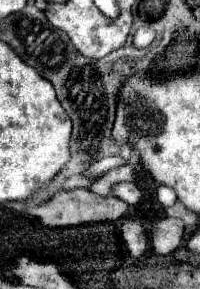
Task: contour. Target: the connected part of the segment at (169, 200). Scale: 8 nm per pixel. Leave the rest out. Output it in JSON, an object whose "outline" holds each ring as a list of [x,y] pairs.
{"outline":[[[158,186],[156,196],[158,196],[158,202],[160,202],[162,206],[172,206],[172,204],[176,204],[176,200],[178,200],[174,188],[168,188],[168,186]]]}

